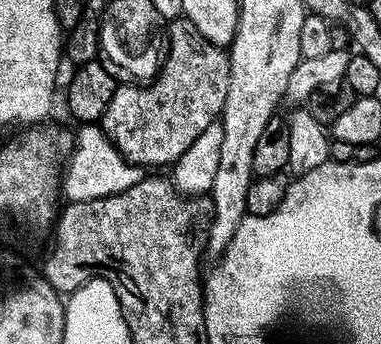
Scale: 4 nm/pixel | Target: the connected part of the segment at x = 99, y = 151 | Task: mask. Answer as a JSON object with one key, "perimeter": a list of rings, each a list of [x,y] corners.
{"perimeter":[[[84,124],[79,127],[74,134],[74,145],[72,152],[66,158],[66,165],[62,170],[62,194],[68,197],[69,203],[85,202],[86,200],[94,200],[95,198],[108,198],[111,194],[118,192],[126,192],[126,188],[134,188],[134,184],[138,184],[142,177],[142,171],[132,162],[124,162],[121,151],[114,145],[101,127],[96,124]]]}

